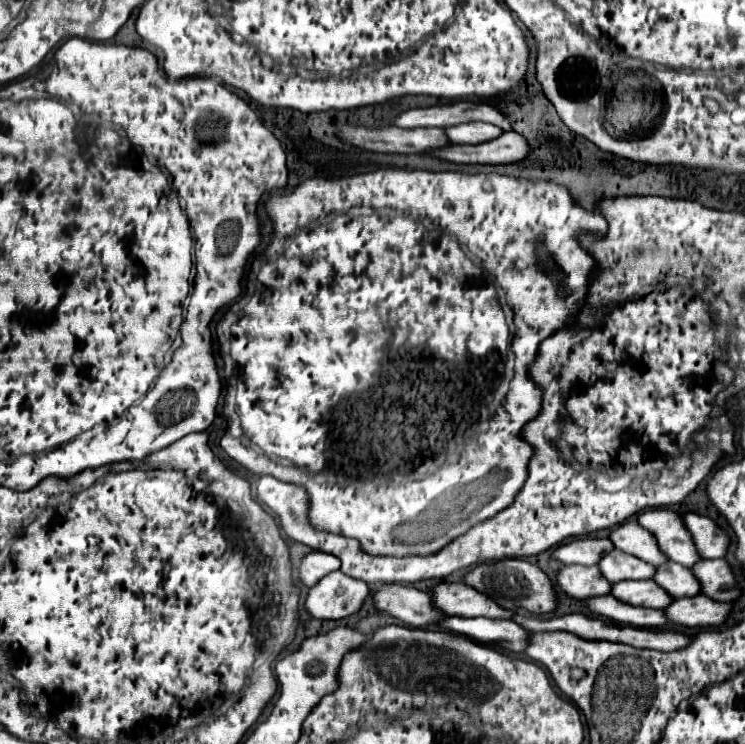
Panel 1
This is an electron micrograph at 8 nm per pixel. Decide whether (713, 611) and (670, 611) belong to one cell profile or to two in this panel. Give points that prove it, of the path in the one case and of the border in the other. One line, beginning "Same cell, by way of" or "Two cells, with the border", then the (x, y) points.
Same cell, by way of (709, 615)

